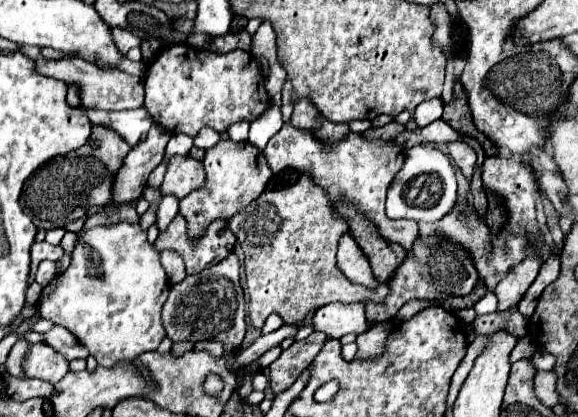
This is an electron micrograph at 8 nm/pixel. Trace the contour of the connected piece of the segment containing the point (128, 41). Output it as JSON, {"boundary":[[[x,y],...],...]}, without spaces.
{"boundary":[[[119,32],[119,38],[115,38],[115,46],[121,54],[127,54],[131,48],[139,46],[141,40],[137,40],[131,32]]]}

